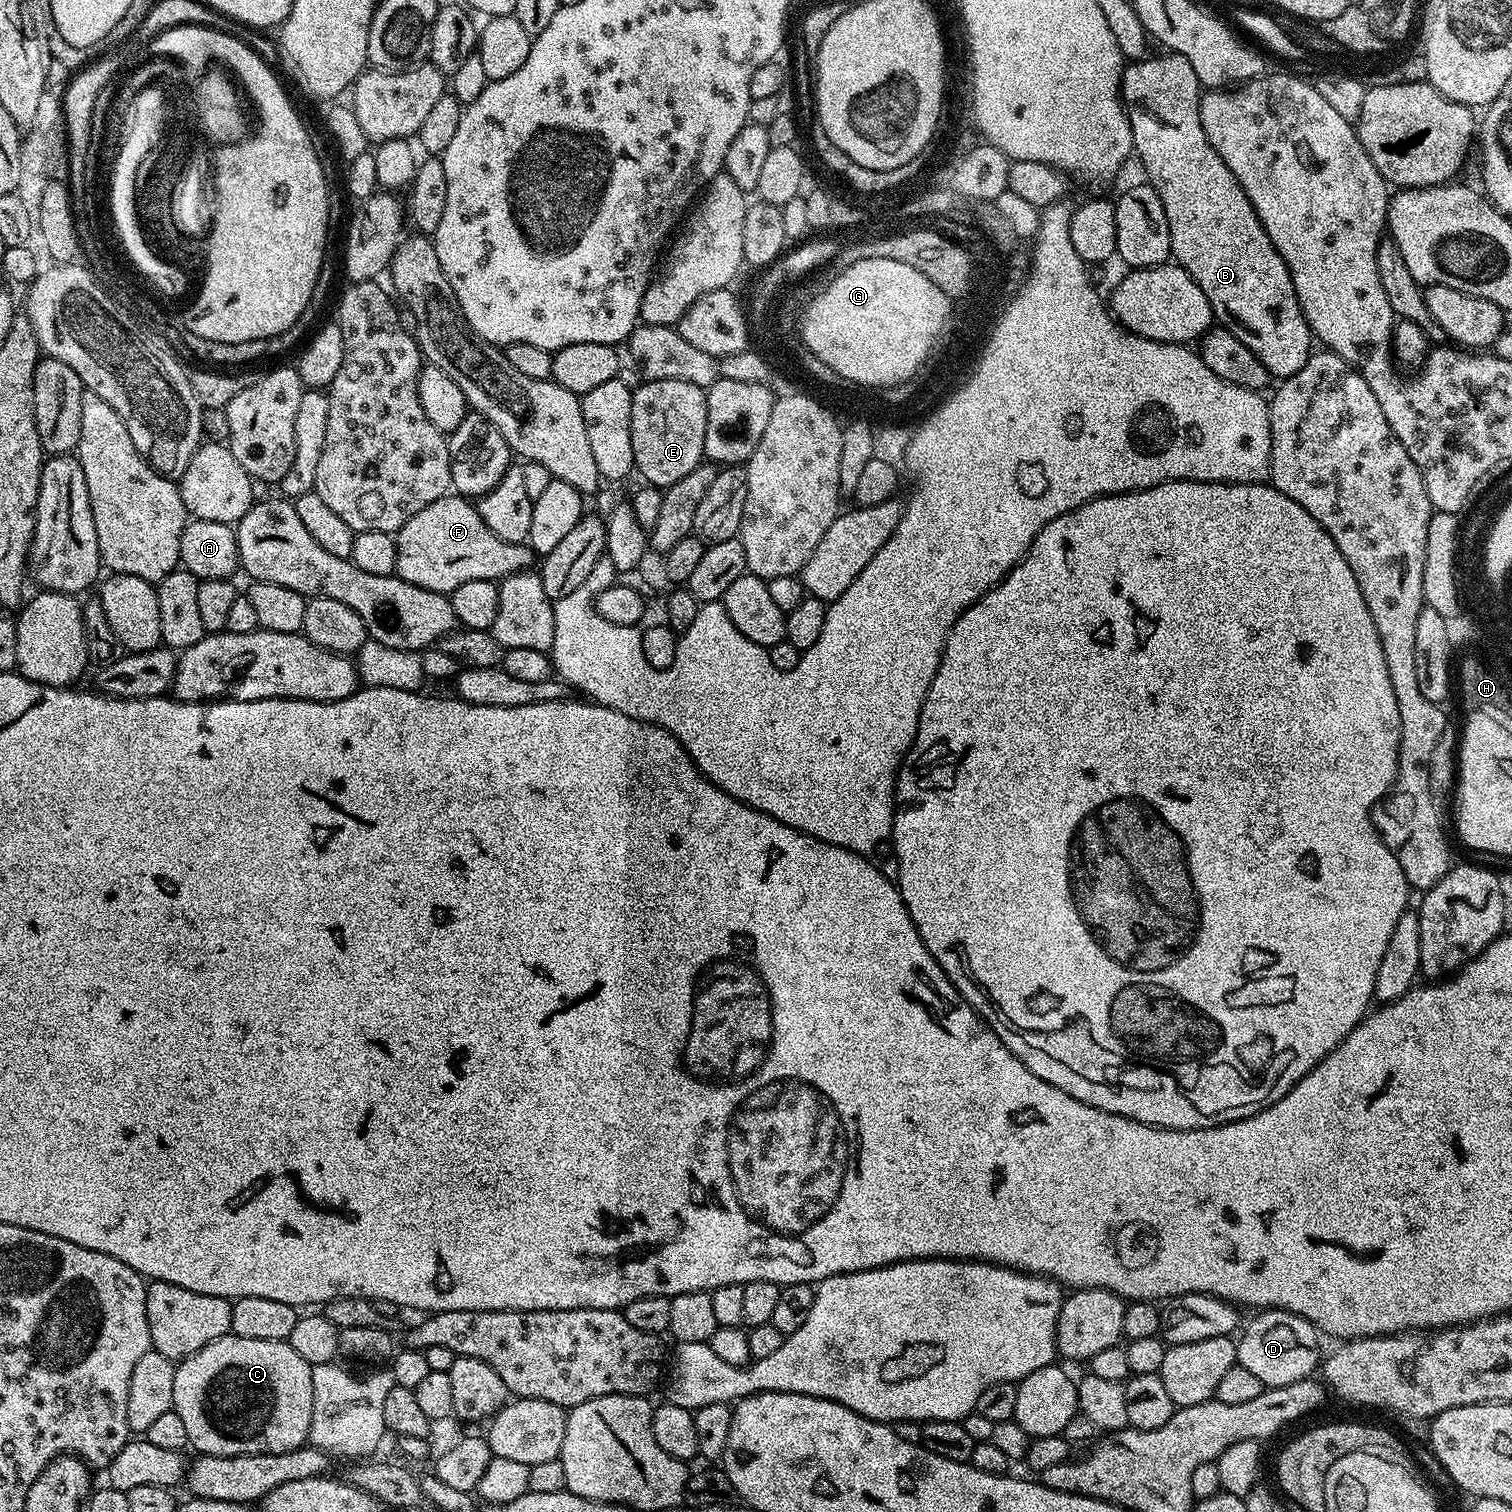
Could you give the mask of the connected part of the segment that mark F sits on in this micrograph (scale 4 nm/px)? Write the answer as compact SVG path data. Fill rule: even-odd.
M459 494L443 496L430 502L426 510L418 510L418 514L410 517L399 532L395 533L395 538L398 550L395 575L414 586L435 592L451 594L455 588L462 586L462 582L478 582L479 580L499 582L506 576L514 575L515 572L522 572L533 567L534 553L527 543L515 544L498 538L498 534L494 534L494 530L490 530L490 526L482 522L479 507L471 499Z

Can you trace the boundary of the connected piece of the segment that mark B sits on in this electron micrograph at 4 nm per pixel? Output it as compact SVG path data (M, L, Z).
M1163 55L1129 63L1120 78L1120 95L1128 114L1135 155L1140 155L1140 164L1148 175L1145 176L1147 183L1162 198L1162 210L1166 210L1166 222L1170 222L1172 256L1202 286L1213 317L1259 358L1269 377L1287 378L1298 374L1314 351L1314 337L1300 309L1290 270L1274 242L1270 242L1238 178L1218 158L1206 138L1206 130L1202 130L1202 85L1194 74L1194 66L1181 56Z

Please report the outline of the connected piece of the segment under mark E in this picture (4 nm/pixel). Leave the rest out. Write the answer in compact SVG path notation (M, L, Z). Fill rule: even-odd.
M649 379L648 384L638 387L632 393L632 445L634 446L634 462L636 463L635 471L641 472L645 476L649 485L655 486L661 490L671 486L674 482L678 482L678 478L686 478L686 474L690 474L690 470L697 468L705 459L704 439L706 438L706 398L708 397L705 389L694 386L685 380L653 380Z

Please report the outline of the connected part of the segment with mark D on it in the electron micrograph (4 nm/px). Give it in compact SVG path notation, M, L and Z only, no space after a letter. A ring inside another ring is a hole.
M1269 1308L1253 1316L1256 1317L1249 1322L1248 1329L1239 1333L1236 1346L1237 1361L1250 1370L1250 1374L1256 1375L1265 1386L1277 1388L1309 1379L1315 1368L1317 1371L1322 1360L1322 1336L1310 1321L1293 1312L1284 1312L1281 1308Z

